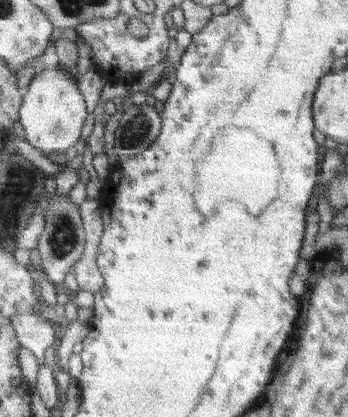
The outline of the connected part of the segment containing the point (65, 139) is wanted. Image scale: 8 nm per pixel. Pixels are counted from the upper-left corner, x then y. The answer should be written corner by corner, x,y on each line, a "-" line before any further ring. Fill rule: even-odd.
59,63
56,67
42,68
33,79
21,109
21,125
29,143
47,156
56,152
72,154
82,137
88,115
86,97
82,95
78,81

